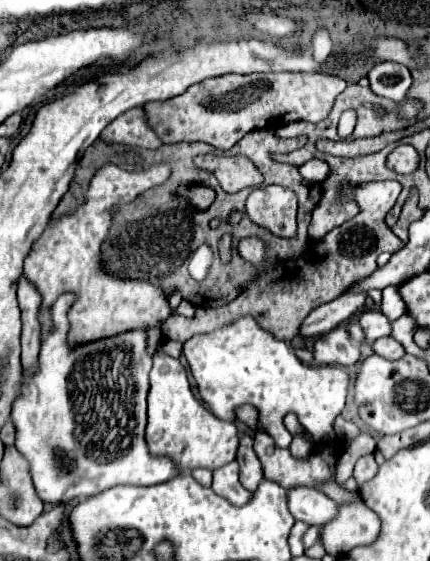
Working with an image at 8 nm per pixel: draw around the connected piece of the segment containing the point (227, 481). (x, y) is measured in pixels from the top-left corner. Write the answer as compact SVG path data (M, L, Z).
M231 462L219 468L219 496L229 500L233 506L243 506L253 498L253 492L245 490L239 482L239 464Z

